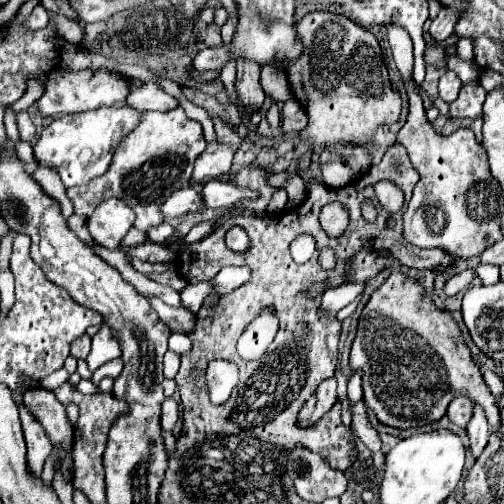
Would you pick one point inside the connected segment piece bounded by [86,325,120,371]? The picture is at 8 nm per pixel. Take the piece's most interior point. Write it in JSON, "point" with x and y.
{"point":[105,348]}

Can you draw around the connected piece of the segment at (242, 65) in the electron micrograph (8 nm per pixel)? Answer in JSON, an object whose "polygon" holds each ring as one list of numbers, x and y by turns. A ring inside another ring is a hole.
{"polygon":[[244,57,238,59,236,93,242,103,254,105,254,107,260,107,266,97,260,87,260,67,254,61,244,61]]}

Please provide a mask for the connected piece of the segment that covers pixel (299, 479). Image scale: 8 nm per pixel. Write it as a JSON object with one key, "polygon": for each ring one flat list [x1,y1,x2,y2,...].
{"polygon":[[294,449,288,455,288,463,286,463,288,475,294,479,294,487,298,491,298,495,306,501,314,501,314,503,322,503,328,497,340,497,346,487,348,487,348,477,344,475,344,471,332,469,320,455,308,451,308,449]]}

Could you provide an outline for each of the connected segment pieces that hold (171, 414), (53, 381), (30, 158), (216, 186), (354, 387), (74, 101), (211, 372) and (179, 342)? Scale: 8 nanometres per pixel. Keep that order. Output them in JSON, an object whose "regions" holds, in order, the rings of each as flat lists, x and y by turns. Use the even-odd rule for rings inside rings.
{"regions":[[[168,397,168,399,162,401,162,411,160,411,162,429,164,431,172,431,176,419,178,419,178,403,172,397]],[[62,367,62,369,54,371,52,375,48,375,48,377,44,379,44,389,56,389,56,387,60,387,62,383,66,383,68,377,70,377,70,373]],[[18,141,18,145,16,145,16,153,18,153,18,157,26,163,26,165,36,165,36,159,34,159,34,153,32,153,32,145,30,143,26,143,26,141]],[[210,181,202,189,202,197,204,197,206,207,220,209,220,207,238,205,238,203,244,203,244,201,256,201,260,197,260,193,236,187,230,181]],[[354,371,348,379,348,401,350,405,354,405,360,399,362,399,362,375,360,371]],[[62,69,52,71,52,77,46,79,44,95,38,99,38,111,42,117,62,117,72,113,82,113,98,107,120,107,124,105,126,97,130,93,130,83,120,73,108,73,106,69,96,71,78,71,78,73,66,73]],[[210,361,206,369,206,383,210,389,210,401,214,405,224,403,232,393,232,385,238,383,236,365,228,361]],[[174,331,174,333,170,335,170,339,168,339,168,349,174,351,174,353,178,353,178,355,188,353,188,351,192,349,192,341,190,341,184,333]]]}

